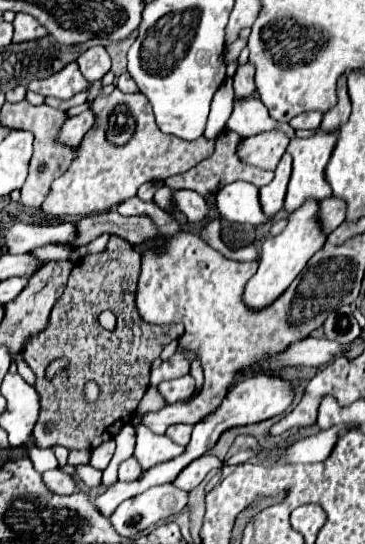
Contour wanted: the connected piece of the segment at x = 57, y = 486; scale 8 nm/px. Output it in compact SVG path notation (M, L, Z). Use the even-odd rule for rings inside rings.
M58 468L44 472L44 474L42 474L42 482L44 482L44 486L46 486L52 494L62 494L62 496L66 496L66 494L74 494L74 492L78 490L78 486L76 486L76 482L72 480L72 476L62 474Z

